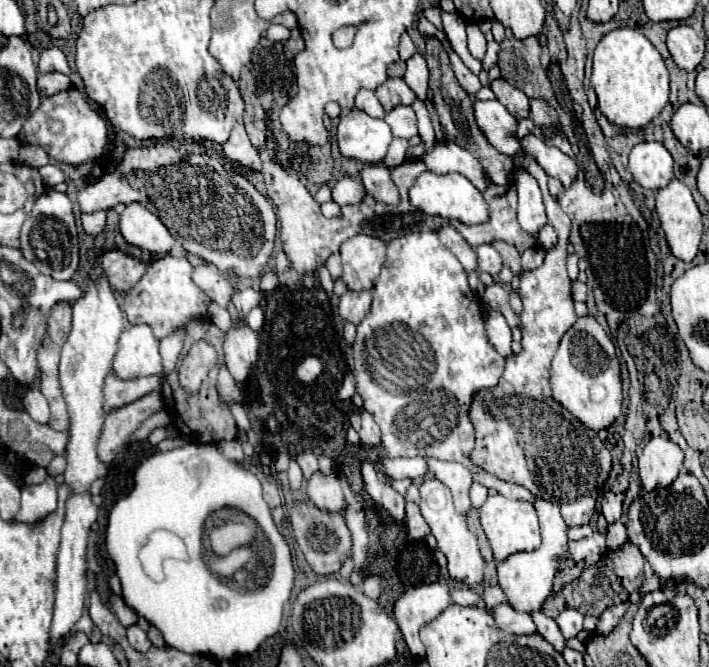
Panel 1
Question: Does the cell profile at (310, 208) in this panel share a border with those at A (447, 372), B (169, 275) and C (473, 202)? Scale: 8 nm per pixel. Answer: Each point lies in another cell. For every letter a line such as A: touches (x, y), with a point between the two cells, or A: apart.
A: touches (412, 232)
B: apart
C: touches (413, 204)

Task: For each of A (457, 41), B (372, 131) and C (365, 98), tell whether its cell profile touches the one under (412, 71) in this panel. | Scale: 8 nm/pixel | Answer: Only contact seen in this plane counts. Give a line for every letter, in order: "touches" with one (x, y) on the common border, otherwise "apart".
A: apart
B: apart
C: apart

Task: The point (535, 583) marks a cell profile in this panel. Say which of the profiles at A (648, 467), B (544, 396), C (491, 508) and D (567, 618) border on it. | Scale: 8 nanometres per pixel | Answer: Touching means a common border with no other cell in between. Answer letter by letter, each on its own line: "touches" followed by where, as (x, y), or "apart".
A: apart
B: touches (557, 505)
C: touches (519, 552)
D: apart

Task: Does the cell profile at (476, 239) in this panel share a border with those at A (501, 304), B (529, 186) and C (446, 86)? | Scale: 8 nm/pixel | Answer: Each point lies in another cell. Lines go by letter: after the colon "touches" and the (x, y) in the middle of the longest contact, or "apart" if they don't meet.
A: apart
B: touches (516, 212)
C: touches (500, 184)

